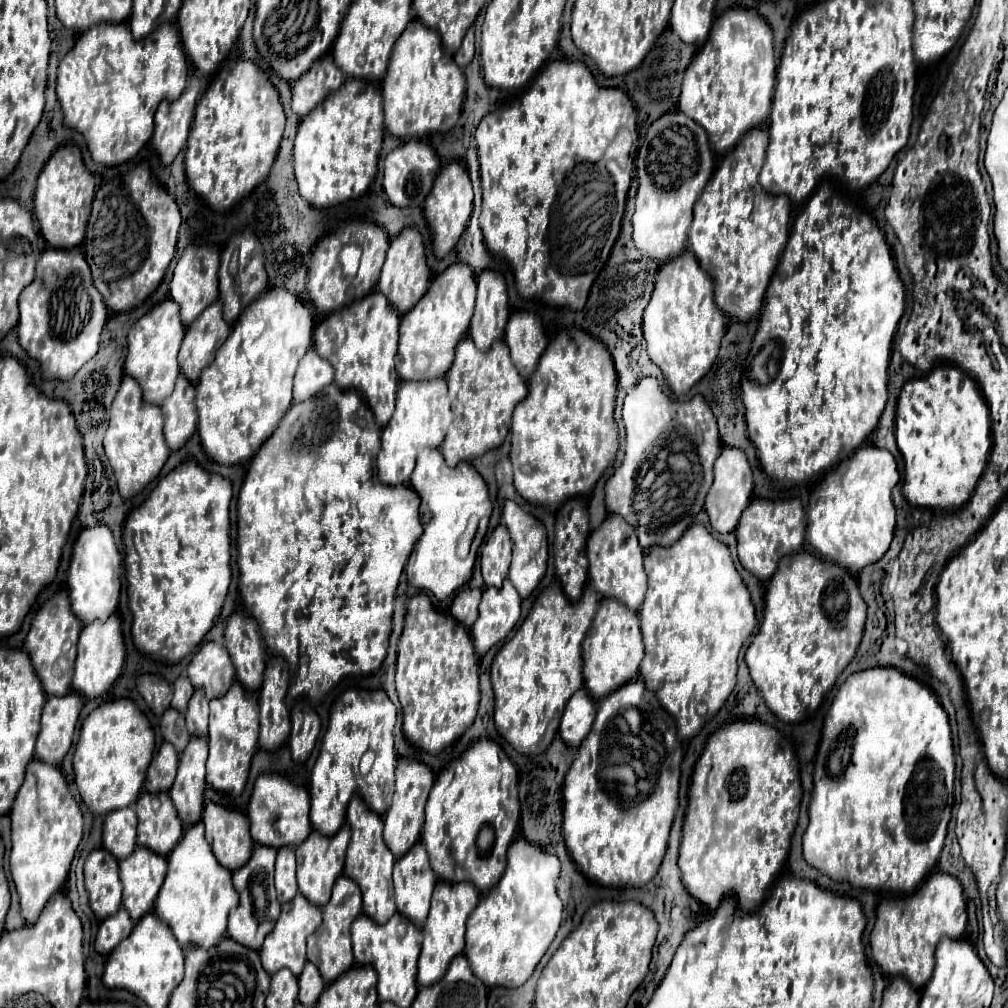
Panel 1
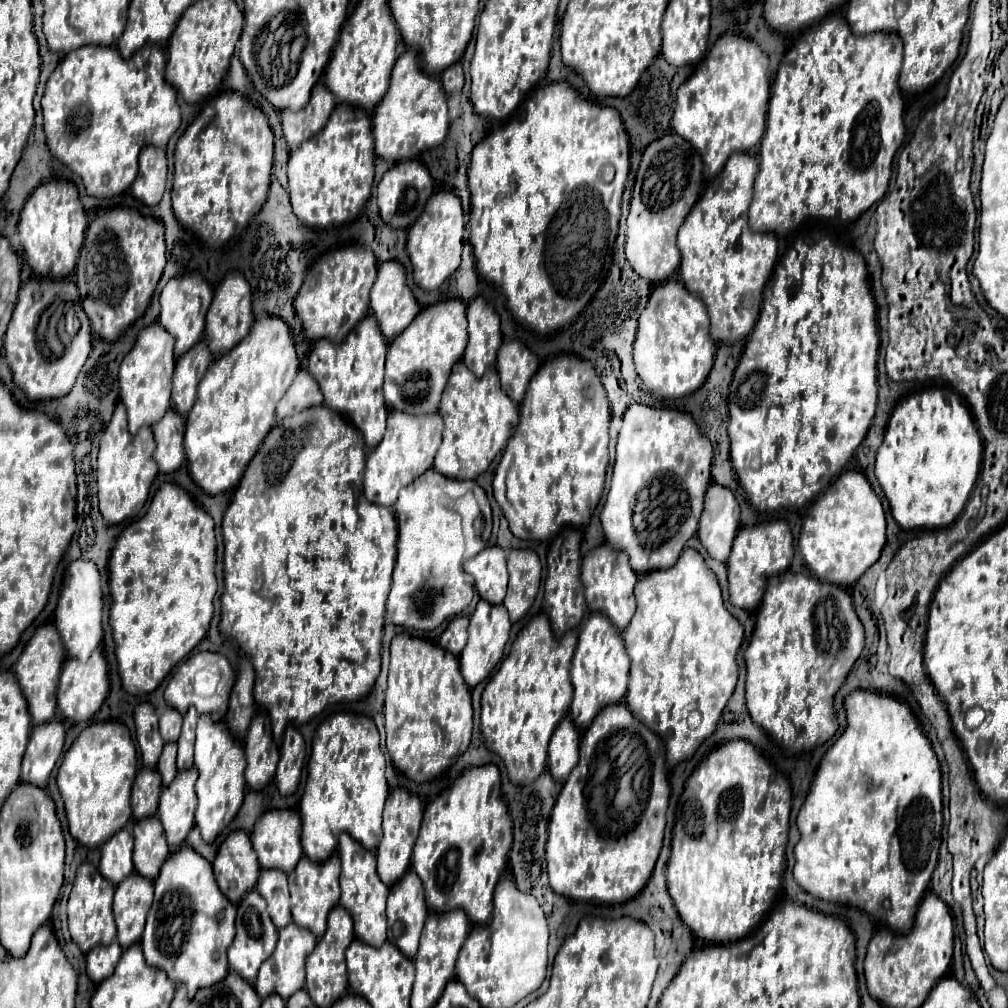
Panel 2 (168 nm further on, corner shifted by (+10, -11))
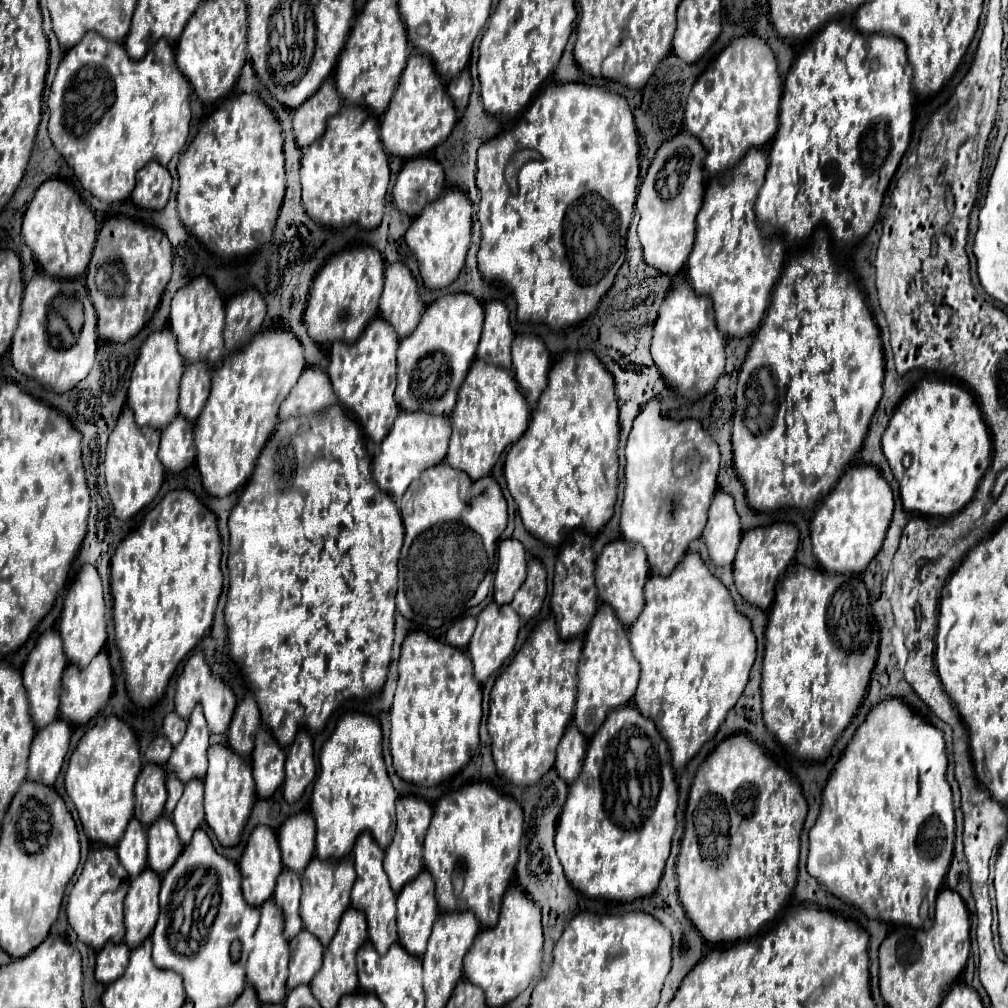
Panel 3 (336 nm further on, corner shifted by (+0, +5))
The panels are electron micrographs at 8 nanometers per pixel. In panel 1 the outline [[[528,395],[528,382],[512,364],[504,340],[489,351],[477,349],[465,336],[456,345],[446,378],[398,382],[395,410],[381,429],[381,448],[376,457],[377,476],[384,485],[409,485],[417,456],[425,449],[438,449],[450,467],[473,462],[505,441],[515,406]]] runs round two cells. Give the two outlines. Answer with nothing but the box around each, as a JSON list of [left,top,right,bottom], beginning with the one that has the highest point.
[[440,336,528,467],[376,378,454,485]]

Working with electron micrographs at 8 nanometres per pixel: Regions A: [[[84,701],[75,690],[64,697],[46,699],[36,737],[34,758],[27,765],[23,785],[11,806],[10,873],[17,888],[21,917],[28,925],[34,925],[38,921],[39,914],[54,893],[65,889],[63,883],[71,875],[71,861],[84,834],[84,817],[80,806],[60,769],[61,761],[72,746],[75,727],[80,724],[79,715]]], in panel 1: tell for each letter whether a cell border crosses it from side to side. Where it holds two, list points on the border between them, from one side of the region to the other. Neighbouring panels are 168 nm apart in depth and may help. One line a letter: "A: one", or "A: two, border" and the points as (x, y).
A: two, border (34, 758), (36, 757), (44, 763), (59, 766)

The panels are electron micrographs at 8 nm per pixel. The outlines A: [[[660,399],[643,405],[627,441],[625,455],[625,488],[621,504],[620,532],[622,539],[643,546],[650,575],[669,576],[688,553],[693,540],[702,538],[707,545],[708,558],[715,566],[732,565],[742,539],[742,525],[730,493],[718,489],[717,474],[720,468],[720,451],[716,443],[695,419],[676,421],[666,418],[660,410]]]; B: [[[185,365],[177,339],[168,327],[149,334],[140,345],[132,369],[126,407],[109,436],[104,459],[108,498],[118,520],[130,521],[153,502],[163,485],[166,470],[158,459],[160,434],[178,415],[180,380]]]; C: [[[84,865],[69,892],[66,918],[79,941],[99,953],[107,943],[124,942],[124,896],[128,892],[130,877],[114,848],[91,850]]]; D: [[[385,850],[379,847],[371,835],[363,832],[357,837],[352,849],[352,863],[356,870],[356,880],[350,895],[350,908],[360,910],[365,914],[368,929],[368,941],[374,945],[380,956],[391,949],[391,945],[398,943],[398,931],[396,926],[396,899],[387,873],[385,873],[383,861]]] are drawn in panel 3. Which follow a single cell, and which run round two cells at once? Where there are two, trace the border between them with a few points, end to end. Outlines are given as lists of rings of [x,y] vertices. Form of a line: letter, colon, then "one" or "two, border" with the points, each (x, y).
A: two, border (718, 489), (708, 508), (707, 521), (702, 529), (701, 536)
B: two, border (125, 407), (131, 411), (133, 419), (140, 426), (150, 426), (160, 431)
C: one
D: one

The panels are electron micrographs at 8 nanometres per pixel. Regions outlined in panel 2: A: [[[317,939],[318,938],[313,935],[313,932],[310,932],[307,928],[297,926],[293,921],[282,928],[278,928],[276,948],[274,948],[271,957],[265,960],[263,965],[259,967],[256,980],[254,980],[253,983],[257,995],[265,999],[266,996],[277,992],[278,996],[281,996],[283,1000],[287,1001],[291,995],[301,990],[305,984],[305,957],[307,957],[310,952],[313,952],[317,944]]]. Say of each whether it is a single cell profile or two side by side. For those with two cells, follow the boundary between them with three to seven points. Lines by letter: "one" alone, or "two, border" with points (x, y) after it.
A: one

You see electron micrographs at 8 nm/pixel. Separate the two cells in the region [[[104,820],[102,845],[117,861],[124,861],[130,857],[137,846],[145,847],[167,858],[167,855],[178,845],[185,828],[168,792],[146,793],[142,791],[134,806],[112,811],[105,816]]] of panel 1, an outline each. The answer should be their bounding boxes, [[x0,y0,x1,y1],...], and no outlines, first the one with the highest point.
[[134,791,184,858],[102,806,138,861]]

